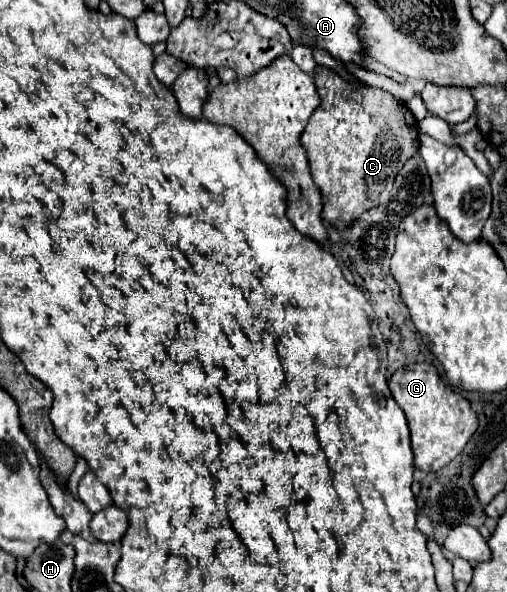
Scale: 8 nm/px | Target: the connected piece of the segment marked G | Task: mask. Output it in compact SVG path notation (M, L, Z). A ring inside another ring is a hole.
M408 364L396 370L390 378L390 392L406 414L414 450L414 466L418 470L438 472L440 468L444 468L462 452L462 448L478 428L478 416L470 408L470 402L466 400L466 404L462 404L464 398L446 382L442 382L438 370L432 364Z

